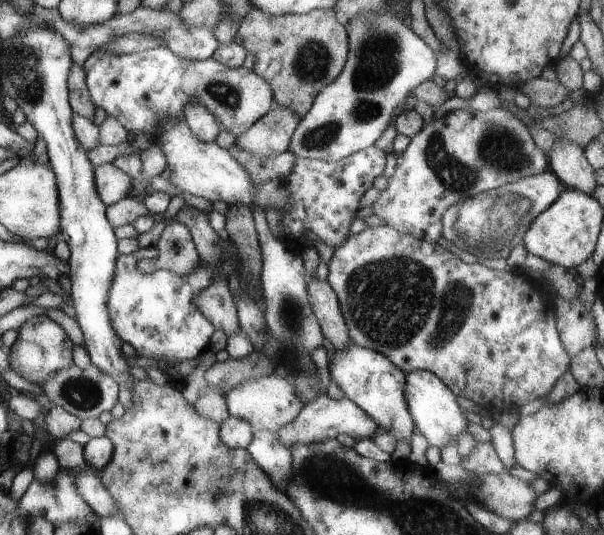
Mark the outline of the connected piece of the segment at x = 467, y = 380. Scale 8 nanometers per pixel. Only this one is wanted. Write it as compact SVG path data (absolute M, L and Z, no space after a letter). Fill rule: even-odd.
M388 226L367 227L357 235L351 235L344 245L334 249L334 255L328 263L328 284L336 293L342 316L348 327L348 335L357 345L366 347L384 355L395 367L402 372L420 369L436 375L454 396L463 397L477 403L486 413L500 413L502 410L515 410L519 412L522 407L540 397L547 397L554 389L558 379L568 373L573 357L568 357L562 339L558 334L555 317L555 307L550 303L547 296L539 298L538 294L544 293L542 287L524 281L527 277L521 271L493 271L482 265L482 262L464 263L456 255L441 247L437 242L416 239Z

